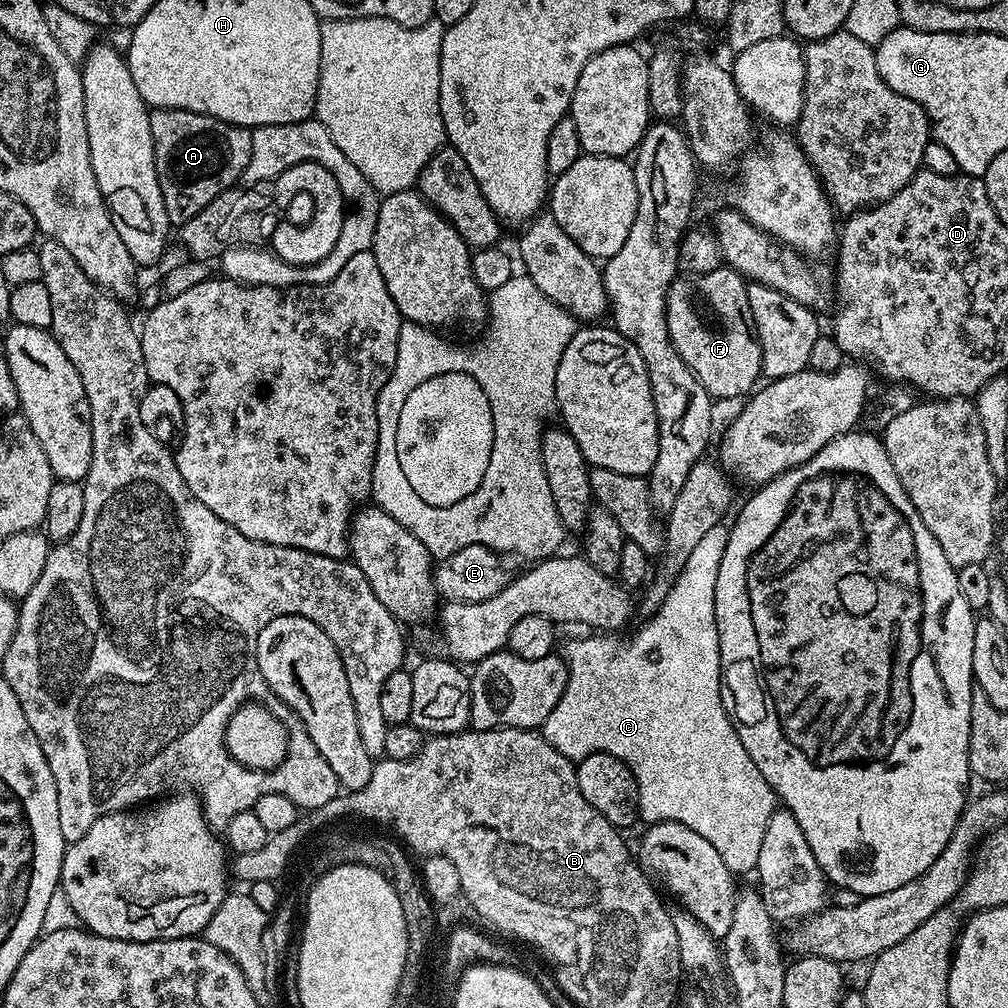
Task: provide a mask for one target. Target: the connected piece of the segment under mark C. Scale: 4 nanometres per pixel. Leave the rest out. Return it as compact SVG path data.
M721 522L718 526L713 526L702 537L698 546L694 546L694 551L690 553L690 558L686 562L682 574L676 579L672 595L666 598L666 602L653 614L650 622L645 623L648 625L628 645L624 645L619 640L619 635L616 634L588 634L585 640L572 640L562 649L562 655L568 664L566 690L562 694L562 698L558 698L558 706L554 706L554 710L550 710L550 718L546 718L546 722L542 725L542 735L546 738L546 742L550 742L550 746L554 746L554 750L558 750L558 754L562 754L567 760L573 762L582 761L595 752L605 752L626 762L626 766L630 766L630 774L634 774L636 779L638 806L640 807L638 816L641 821L644 820L645 825L661 824L663 820L673 820L690 826L690 830L702 834L702 838L706 838L706 842L710 842L710 846L714 846L714 850L718 850L718 854L722 854L722 862L726 862L728 868L737 873L748 871L751 873L756 868L759 851L762 849L763 835L766 833L767 823L770 822L771 816L778 809L778 801L776 791L766 782L766 778L762 778L762 770L758 770L758 766L754 766L754 758L750 758L750 754L746 754L746 746L742 746L731 720L728 719L720 693L722 683L720 678L720 635L714 614L714 586L718 582L718 566L722 562L722 554L728 545L728 530L729 525Z

